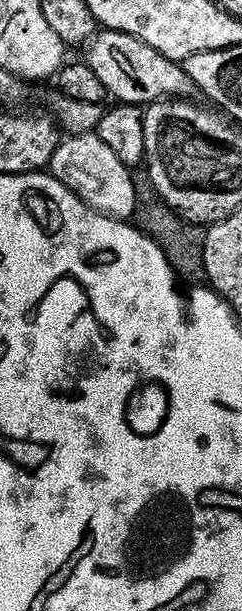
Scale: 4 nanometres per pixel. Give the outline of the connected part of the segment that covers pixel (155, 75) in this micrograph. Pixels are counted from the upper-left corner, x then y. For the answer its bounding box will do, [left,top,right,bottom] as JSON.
[86,29,200,106]

